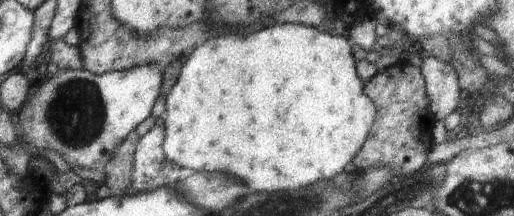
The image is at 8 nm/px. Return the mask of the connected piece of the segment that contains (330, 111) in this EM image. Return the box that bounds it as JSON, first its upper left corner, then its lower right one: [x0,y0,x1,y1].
[162,23,376,193]

